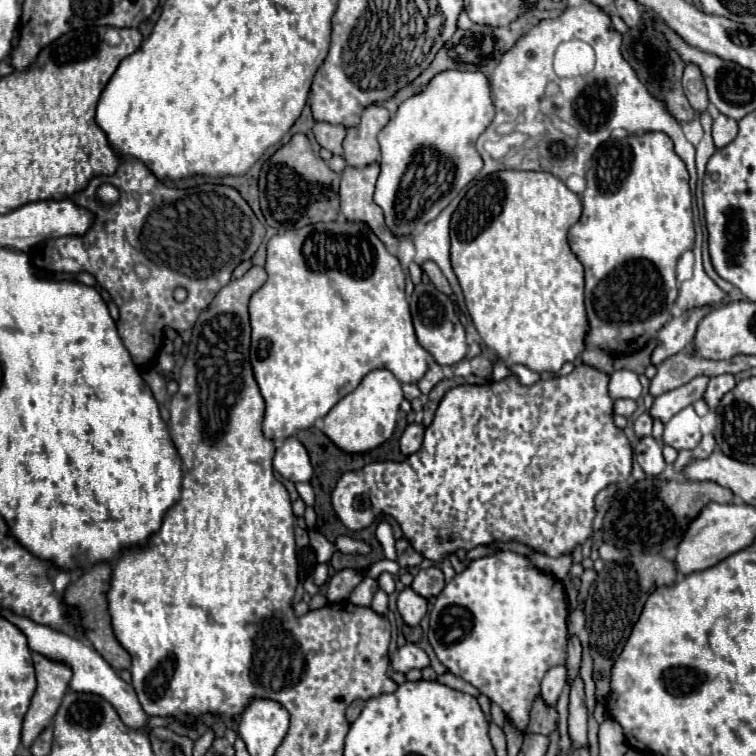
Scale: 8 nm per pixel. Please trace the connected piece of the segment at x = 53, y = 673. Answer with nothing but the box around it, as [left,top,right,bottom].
[21,653,73,747]

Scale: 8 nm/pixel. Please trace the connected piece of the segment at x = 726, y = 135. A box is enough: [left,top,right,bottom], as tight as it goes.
[713,115,737,149]

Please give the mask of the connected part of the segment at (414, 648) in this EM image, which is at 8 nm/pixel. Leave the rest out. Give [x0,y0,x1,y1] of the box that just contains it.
[393,643,429,673]

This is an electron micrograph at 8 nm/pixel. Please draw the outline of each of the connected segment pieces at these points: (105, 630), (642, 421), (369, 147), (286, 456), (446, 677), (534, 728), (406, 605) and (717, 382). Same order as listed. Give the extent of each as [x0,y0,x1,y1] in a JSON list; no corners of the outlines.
[[65,563,131,669],[635,413,653,437],[343,103,389,167],[273,437,313,483],[437,672,480,698],[525,695,557,735],[397,587,427,625],[703,375,735,409]]

